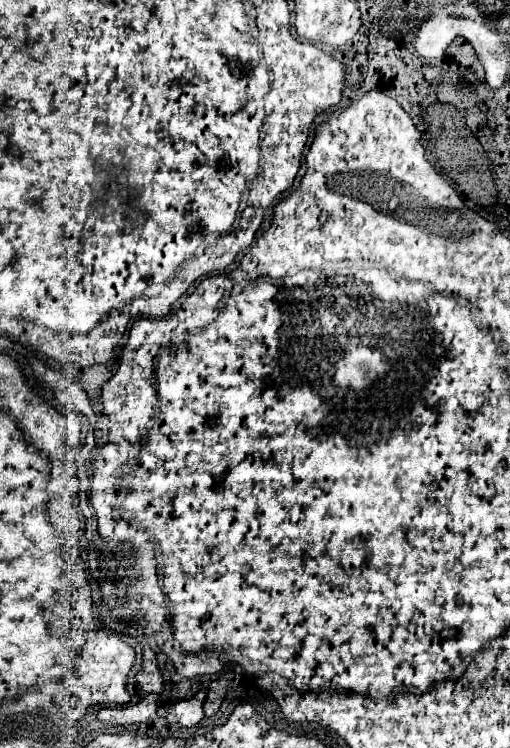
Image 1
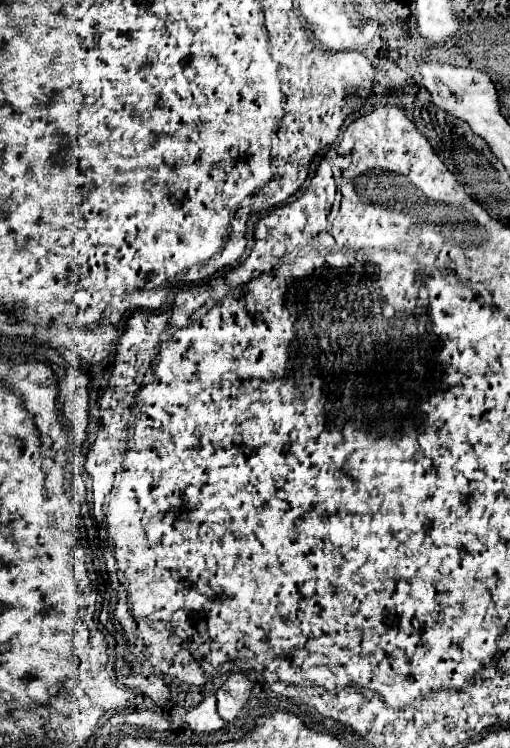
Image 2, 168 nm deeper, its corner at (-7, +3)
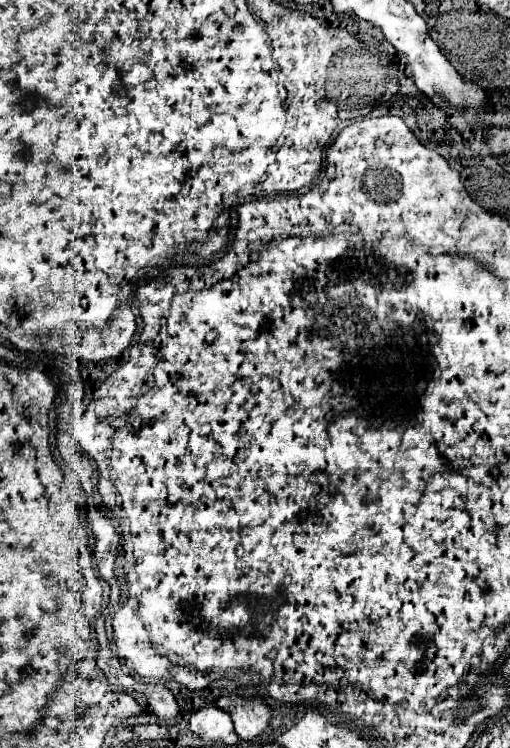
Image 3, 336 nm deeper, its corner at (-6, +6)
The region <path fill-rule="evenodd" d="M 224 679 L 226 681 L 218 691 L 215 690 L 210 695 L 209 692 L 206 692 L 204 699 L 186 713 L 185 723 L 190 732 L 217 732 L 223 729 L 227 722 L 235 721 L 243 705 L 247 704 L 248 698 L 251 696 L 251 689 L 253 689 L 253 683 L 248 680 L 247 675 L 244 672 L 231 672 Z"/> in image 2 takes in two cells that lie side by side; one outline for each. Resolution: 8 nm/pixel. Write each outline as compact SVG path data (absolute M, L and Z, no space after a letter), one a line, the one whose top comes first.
M231 672L224 677L224 685L215 690L217 697L217 710L220 718L226 723L235 721L243 705L247 704L251 696L253 683L248 680L244 672Z
M214 692L205 693L202 701L186 713L185 723L190 732L217 732L225 727L226 722L220 718L217 710L217 697Z

